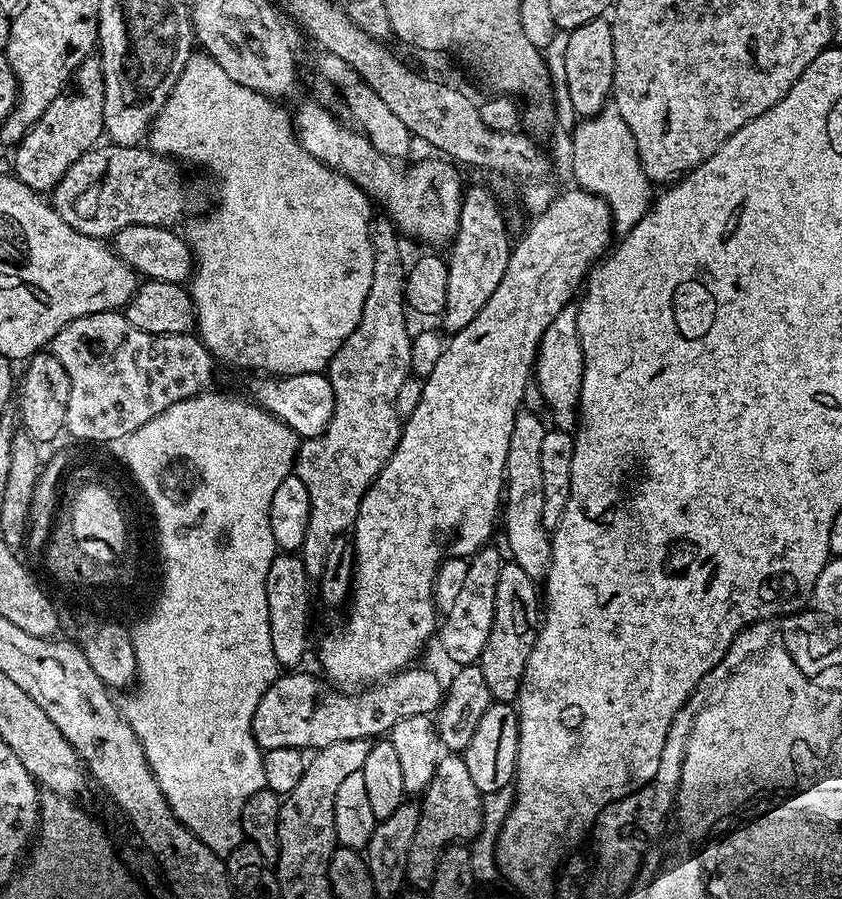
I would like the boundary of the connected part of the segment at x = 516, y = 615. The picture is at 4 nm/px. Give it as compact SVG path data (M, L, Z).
M505 562L498 574L498 590L494 598L494 626L490 626L490 638L486 638L486 646L479 658L480 669L486 678L486 686L490 689L493 701L497 704L512 704L520 695L522 674L526 670L526 662L530 658L530 650L534 650L536 634L542 623L542 596L538 591L537 581L513 562Z

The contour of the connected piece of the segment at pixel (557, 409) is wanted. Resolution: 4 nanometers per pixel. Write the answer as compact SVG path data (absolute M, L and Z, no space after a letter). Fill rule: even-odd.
M569 306L547 321L540 332L540 348L537 350L534 367L534 384L540 387L540 396L552 411L552 424L572 426L580 415L580 395L582 394L582 374L584 355L582 342L578 338L578 318L576 308Z

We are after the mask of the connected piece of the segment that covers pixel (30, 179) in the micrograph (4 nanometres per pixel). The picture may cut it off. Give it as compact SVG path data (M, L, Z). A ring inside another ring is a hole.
M89 58L76 67L67 87L59 92L54 102L50 102L50 106L46 106L44 113L15 145L14 175L38 194L51 193L62 174L66 174L82 154L97 147L104 135L104 74L99 59Z

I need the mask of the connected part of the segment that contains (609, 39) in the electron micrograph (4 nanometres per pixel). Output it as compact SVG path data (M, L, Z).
M601 18L599 20L591 20L586 22L582 26L571 29L567 33L568 41L564 44L564 88L568 91L568 100L572 103L572 108L577 112L577 117L580 118L591 118L599 114L602 109L609 103L612 95L612 83L614 82L614 34L612 33L612 22L611 19Z

